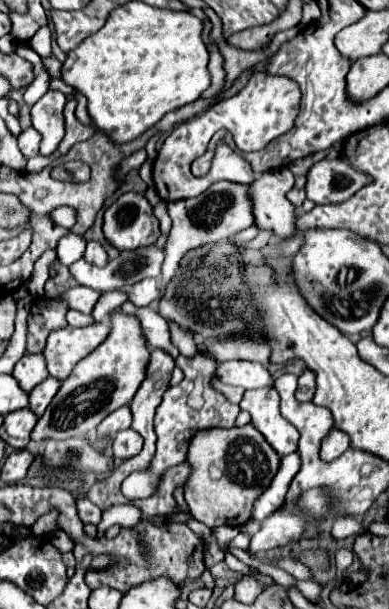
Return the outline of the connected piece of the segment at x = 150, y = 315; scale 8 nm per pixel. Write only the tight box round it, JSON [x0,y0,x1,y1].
[120,303,180,359]

